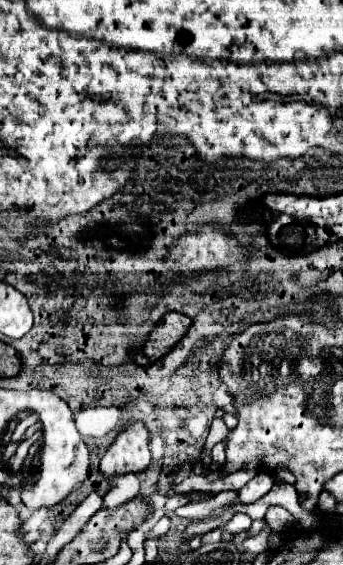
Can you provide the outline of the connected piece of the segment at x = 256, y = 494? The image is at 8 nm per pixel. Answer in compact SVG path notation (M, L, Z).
M259 472L253 480L249 480L241 490L239 490L239 500L243 504L249 502L257 502L259 498L263 498L275 484L275 478L269 472Z

